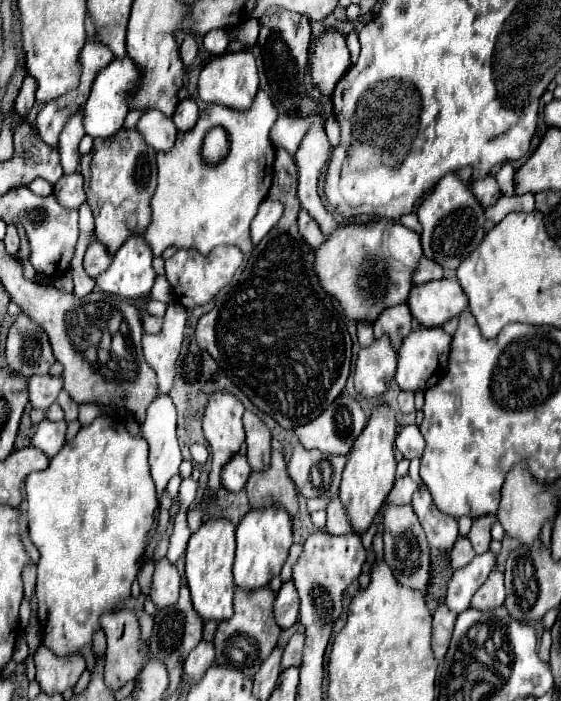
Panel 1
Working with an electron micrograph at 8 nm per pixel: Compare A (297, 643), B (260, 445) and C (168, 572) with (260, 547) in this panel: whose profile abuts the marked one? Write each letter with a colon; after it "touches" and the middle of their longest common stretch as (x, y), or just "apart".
A: apart
B: apart
C: apart

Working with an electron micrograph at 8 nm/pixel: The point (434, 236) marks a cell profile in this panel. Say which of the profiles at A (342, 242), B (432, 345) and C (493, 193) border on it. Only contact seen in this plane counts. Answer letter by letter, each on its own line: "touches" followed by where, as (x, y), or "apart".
A: touches (421, 245)
B: apart
C: touches (476, 196)

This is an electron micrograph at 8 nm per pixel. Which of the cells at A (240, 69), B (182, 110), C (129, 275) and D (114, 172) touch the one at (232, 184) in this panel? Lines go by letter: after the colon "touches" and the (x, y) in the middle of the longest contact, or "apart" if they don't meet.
A: touches (253, 101)
B: touches (193, 126)
C: touches (147, 244)
D: touches (153, 193)

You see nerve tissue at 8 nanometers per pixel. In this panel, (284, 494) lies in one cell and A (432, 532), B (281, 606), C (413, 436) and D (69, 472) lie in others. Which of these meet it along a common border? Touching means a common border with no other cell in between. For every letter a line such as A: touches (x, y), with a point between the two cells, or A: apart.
A: apart
B: apart
C: apart
D: apart

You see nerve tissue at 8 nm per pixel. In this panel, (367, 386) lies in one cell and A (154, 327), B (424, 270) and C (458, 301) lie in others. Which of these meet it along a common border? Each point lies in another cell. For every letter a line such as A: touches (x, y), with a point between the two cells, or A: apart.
A: apart
B: apart
C: apart

